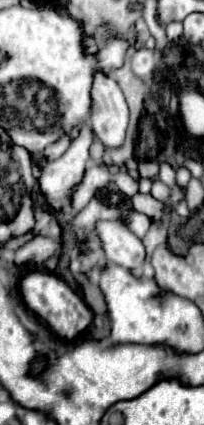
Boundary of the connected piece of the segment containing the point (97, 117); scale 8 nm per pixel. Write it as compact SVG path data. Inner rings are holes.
M97 77L93 83L93 113L89 125L105 147L121 147L125 141L129 109L125 97L111 77Z

